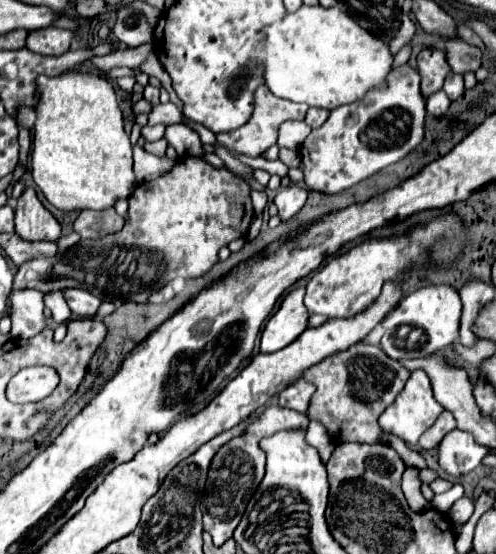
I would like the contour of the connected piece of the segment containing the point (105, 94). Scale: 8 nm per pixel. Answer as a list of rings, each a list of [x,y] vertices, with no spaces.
[[[65,72],[55,78],[41,76],[37,84],[41,84],[41,100],[37,104],[37,122],[33,128],[31,174],[49,204],[63,212],[107,210],[113,208],[117,200],[129,198],[137,186],[137,180],[133,174],[131,140],[125,134],[123,114],[119,110],[113,86],[103,76],[83,72]]]

